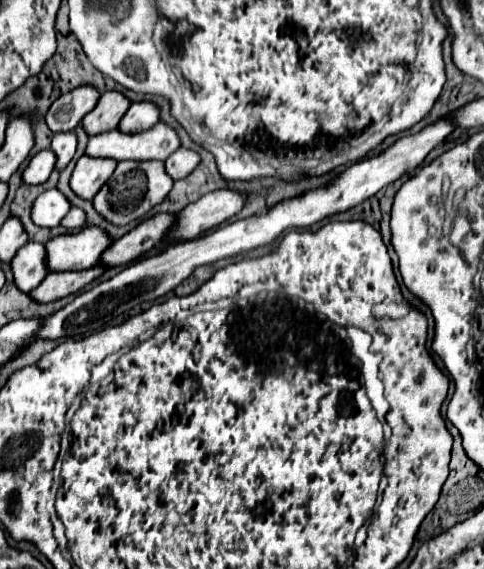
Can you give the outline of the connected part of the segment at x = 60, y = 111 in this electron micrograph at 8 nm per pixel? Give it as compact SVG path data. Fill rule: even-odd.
M83 85L65 95L61 95L45 115L45 123L53 133L73 131L81 119L95 107L99 101L99 91Z

